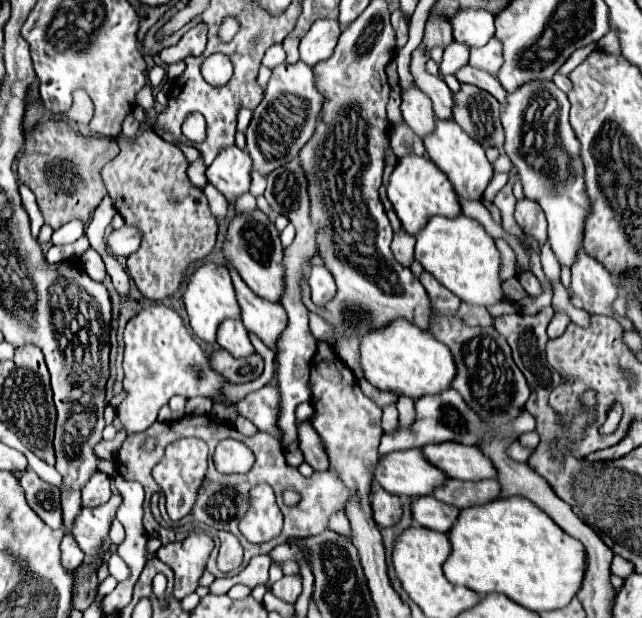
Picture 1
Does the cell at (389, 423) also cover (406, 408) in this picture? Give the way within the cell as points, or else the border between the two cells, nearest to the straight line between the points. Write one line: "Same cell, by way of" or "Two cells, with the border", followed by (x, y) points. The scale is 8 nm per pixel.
Two cells, with the border (396, 405), (398, 410), (398, 419), (401, 426)

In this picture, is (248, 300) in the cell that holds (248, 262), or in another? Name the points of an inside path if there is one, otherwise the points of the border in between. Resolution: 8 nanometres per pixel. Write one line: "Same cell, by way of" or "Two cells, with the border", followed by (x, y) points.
Two cells, with the border (226, 262), (237, 269), (245, 284), (257, 296), (277, 304), (280, 303)

